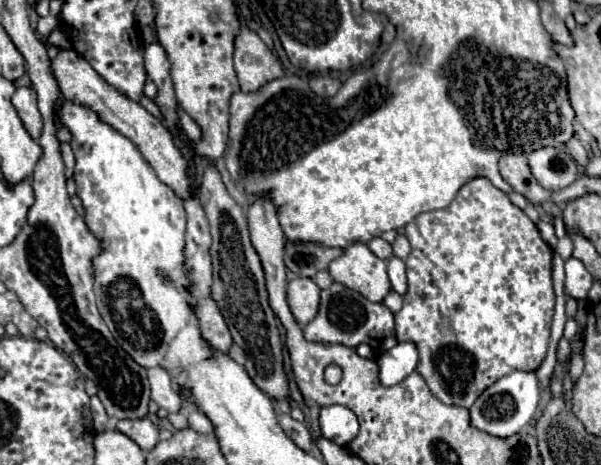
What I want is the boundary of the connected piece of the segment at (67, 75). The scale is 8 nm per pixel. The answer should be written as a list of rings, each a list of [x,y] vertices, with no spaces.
[[[60,50],[58,56],[52,60],[52,70],[54,76],[58,80],[62,98],[74,104],[84,104],[86,108],[92,108],[102,122],[106,122],[108,126],[116,128],[120,134],[124,134],[126,138],[130,138],[136,148],[142,152],[142,156],[150,162],[150,166],[156,170],[158,178],[168,184],[176,196],[180,198],[188,198],[190,194],[190,184],[192,178],[186,174],[186,160],[180,154],[180,150],[176,148],[172,134],[160,124],[160,120],[156,116],[152,116],[146,108],[142,108],[138,102],[130,100],[128,96],[124,96],[122,92],[118,92],[114,86],[110,86],[78,52],[74,50]]]

